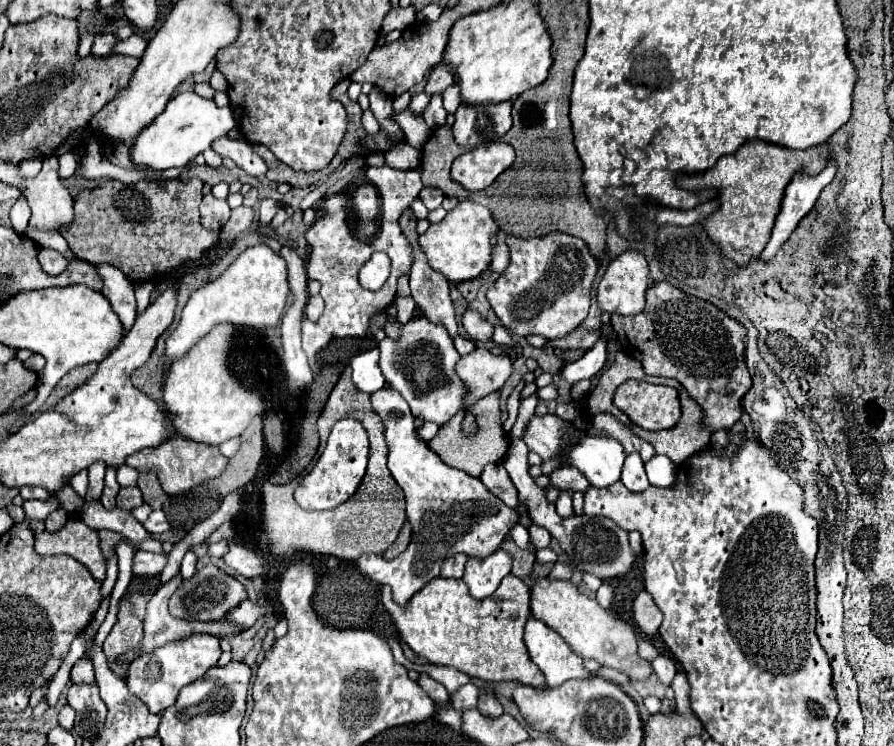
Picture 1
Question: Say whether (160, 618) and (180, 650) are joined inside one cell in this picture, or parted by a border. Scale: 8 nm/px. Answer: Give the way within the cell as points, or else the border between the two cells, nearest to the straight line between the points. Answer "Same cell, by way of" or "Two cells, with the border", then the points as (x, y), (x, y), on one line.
Two cells, with the border (129, 664), (132, 664), (135, 658), (153, 653), (166, 643), (185, 639), (191, 634), (213, 635), (220, 640)

